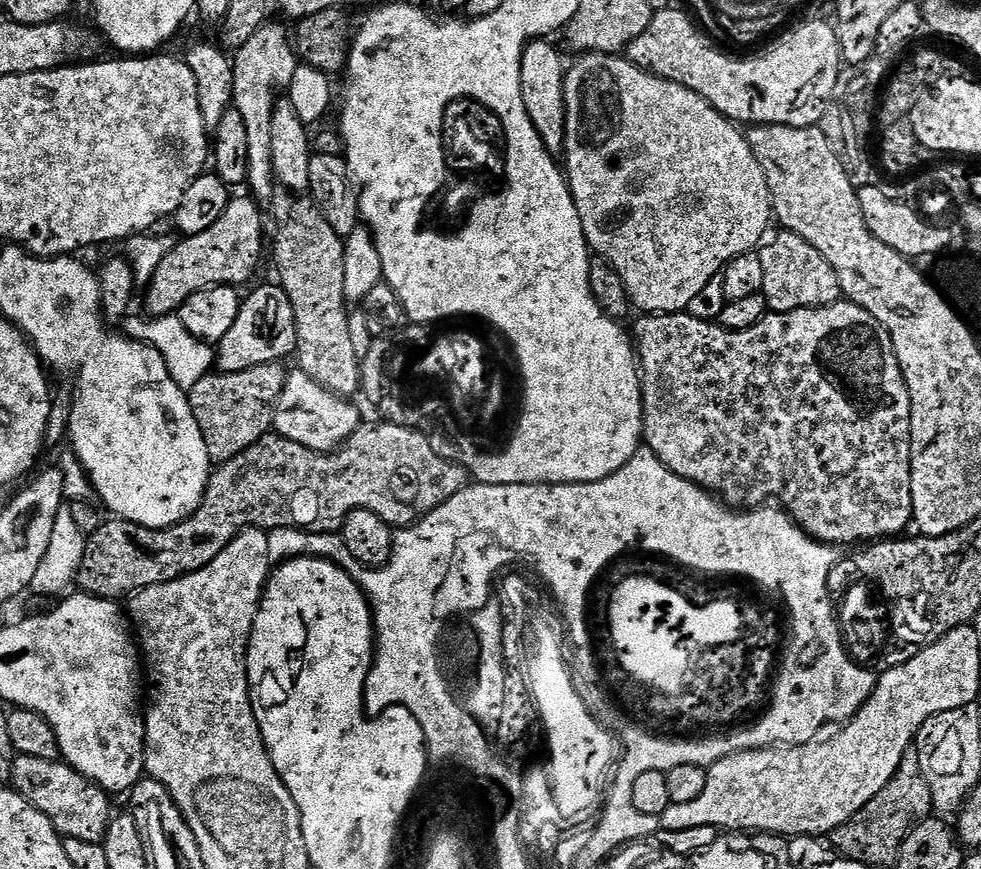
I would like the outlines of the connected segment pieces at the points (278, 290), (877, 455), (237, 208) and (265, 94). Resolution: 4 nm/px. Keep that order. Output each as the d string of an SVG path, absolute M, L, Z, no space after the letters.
M271 282L272 284L264 284L261 288L256 288L253 290L249 296L245 295L243 297L242 303L240 305L240 313L238 318L234 322L234 326L230 326L230 330L226 333L226 338L222 338L219 344L215 345L214 348L214 364L221 373L226 372L245 372L250 370L254 366L262 366L263 364L273 363L277 358L284 358L280 356L291 357L296 350L296 319L294 318L294 306L290 306L290 298L284 293L284 289L280 287L279 283Z
M841 298L836 303L828 304L824 308L796 308L794 311L788 312L769 311L757 324L741 332L730 332L728 329L720 327L719 323L703 320L702 318L694 318L688 311L666 313L664 315L644 314L639 318L641 320L637 322L636 332L634 331L634 347L640 370L640 393L644 399L644 434L642 440L646 445L647 451L653 452L670 471L678 474L684 480L689 480L692 484L697 484L701 490L711 494L713 497L719 498L732 510L757 509L767 505L769 502L775 502L791 517L791 520L797 527L822 544L843 546L842 544L856 544L859 540L864 540L863 542L875 542L885 538L896 538L903 533L900 531L907 524L910 524L913 512L913 496L910 490L910 474L912 473L912 427L910 426L910 418L912 417L912 407L910 406L908 390L904 387L903 383L896 382L896 385L888 384L888 377L898 380L902 378L902 374L900 367L897 365L897 356L893 352L890 334L885 328L880 327L880 324L877 323L871 312L868 312L861 304L855 303L851 299Z
M244 194L229 199L225 212L212 226L201 233L185 235L185 240L175 245L162 266L146 285L149 317L171 316L179 313L180 307L194 294L207 288L241 286L256 272L260 255L265 255L264 220L260 217L261 205L251 195Z
M279 21L263 24L246 45L235 49L232 56L234 74L233 107L239 110L248 137L249 160L268 160L271 158L272 122L276 92L290 87L298 65L292 44L288 38L288 27Z

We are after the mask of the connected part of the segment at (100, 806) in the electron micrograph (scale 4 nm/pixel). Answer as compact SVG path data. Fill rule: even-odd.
M17 755L10 784L37 810L46 814L46 818L50 818L61 837L99 844L108 833L108 825L114 815L112 804L108 801L111 800L109 793L86 779L77 768L71 768L67 762Z

